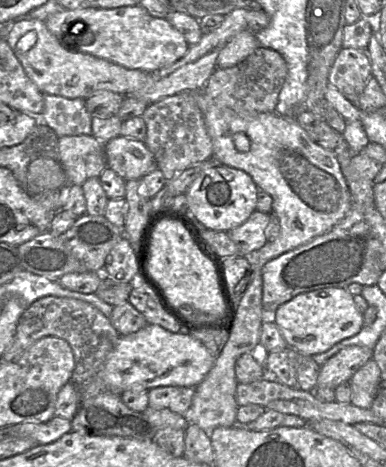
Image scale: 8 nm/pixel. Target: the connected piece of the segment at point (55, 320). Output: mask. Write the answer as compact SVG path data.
M45 296L26 307L18 321L13 341L3 353L2 360L13 360L45 336L62 338L72 348L75 367L70 381L78 390L89 384L98 374L107 356L123 335L118 333L108 317L90 303L67 297Z

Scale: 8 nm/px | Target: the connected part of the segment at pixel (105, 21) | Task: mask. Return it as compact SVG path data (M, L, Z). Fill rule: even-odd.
M140 5L112 9L65 9L45 20L48 30L66 48L105 59L127 69L155 72L180 60L189 44L165 18L152 16ZM71 34L83 35L84 40L72 40Z

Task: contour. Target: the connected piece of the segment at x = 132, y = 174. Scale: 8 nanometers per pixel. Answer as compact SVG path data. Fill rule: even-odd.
M117 136L104 145L107 167L124 180L141 179L158 168L152 152L144 142Z

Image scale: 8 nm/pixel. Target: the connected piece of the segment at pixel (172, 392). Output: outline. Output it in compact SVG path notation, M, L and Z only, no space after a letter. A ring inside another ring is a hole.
M159 386L148 391L149 407L169 409L185 415L191 406L196 387Z

